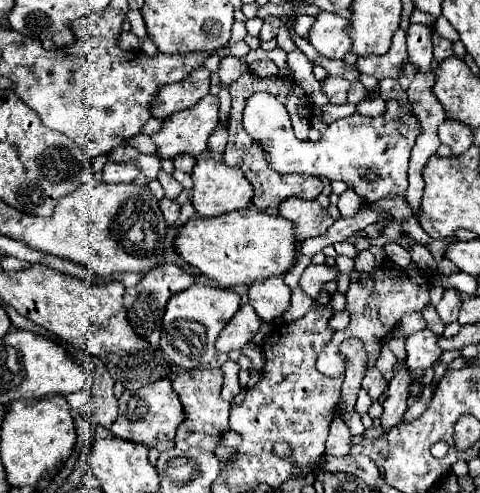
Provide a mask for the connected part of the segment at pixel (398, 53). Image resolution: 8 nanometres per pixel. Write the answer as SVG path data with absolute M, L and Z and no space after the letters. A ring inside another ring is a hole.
M398 28L392 38L392 46L386 54L382 56L362 56L356 62L356 70L360 74L370 74L378 80L382 78L398 78L400 68L408 62L408 52L406 52L406 32Z

